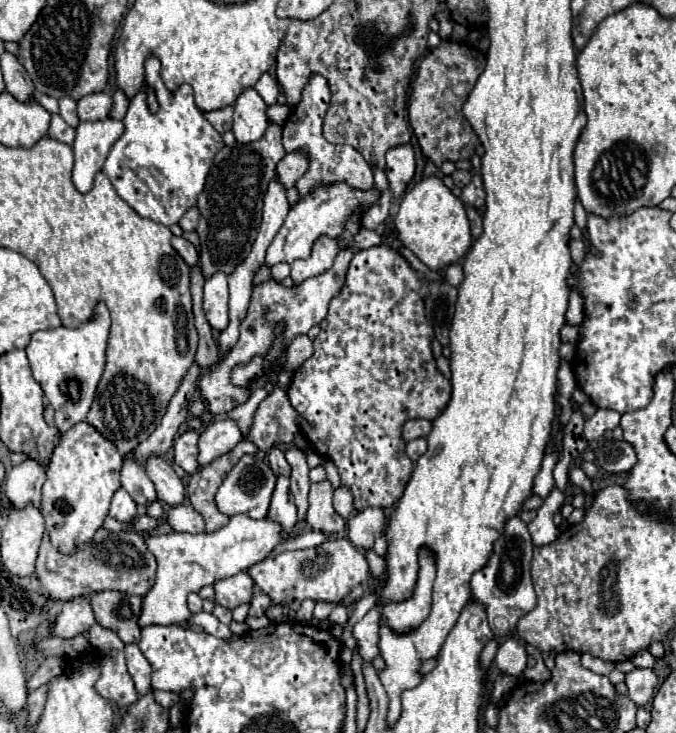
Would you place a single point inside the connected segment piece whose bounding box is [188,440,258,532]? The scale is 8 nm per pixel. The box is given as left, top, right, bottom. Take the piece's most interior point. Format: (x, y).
(203, 485)

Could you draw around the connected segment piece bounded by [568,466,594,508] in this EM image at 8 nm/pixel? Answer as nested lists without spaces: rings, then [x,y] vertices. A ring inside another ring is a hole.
[[[574,466],[574,468],[570,468],[568,476],[570,476],[570,482],[572,482],[572,484],[576,484],[576,486],[584,488],[584,492],[586,492],[586,508],[588,508],[588,506],[592,504],[592,500],[594,500],[594,492],[592,492],[590,478],[588,478],[588,476],[582,472],[582,468],[580,468],[580,466]]]

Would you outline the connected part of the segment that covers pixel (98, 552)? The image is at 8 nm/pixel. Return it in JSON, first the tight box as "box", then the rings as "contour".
{"box":[36,528,156,612],"contour":[[[100,528],[96,532],[96,536],[90,540],[90,544],[82,544],[82,548],[76,548],[70,556],[60,552],[58,548],[54,548],[48,540],[48,536],[44,534],[42,538],[42,546],[38,550],[38,560],[36,560],[36,578],[40,582],[40,586],[44,588],[44,592],[48,594],[48,604],[40,608],[40,612],[48,612],[50,610],[50,602],[68,602],[74,600],[76,596],[84,596],[84,594],[92,594],[92,592],[100,592],[100,590],[120,590],[126,594],[138,594],[138,596],[146,596],[146,592],[152,588],[154,584],[154,574],[156,574],[156,558],[154,554],[146,548],[142,534],[134,532],[134,530],[122,530],[118,532],[110,532],[106,528]]]}

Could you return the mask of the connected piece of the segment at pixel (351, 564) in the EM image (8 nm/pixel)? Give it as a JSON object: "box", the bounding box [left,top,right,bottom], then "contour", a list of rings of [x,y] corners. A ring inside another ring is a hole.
{"box":[248,538,370,604],"contour":[[[334,538],[316,548],[282,552],[276,558],[266,558],[254,564],[248,574],[254,584],[272,598],[274,604],[292,604],[292,600],[306,598],[338,604],[354,586],[368,580],[370,570],[364,554],[348,538]]]}

